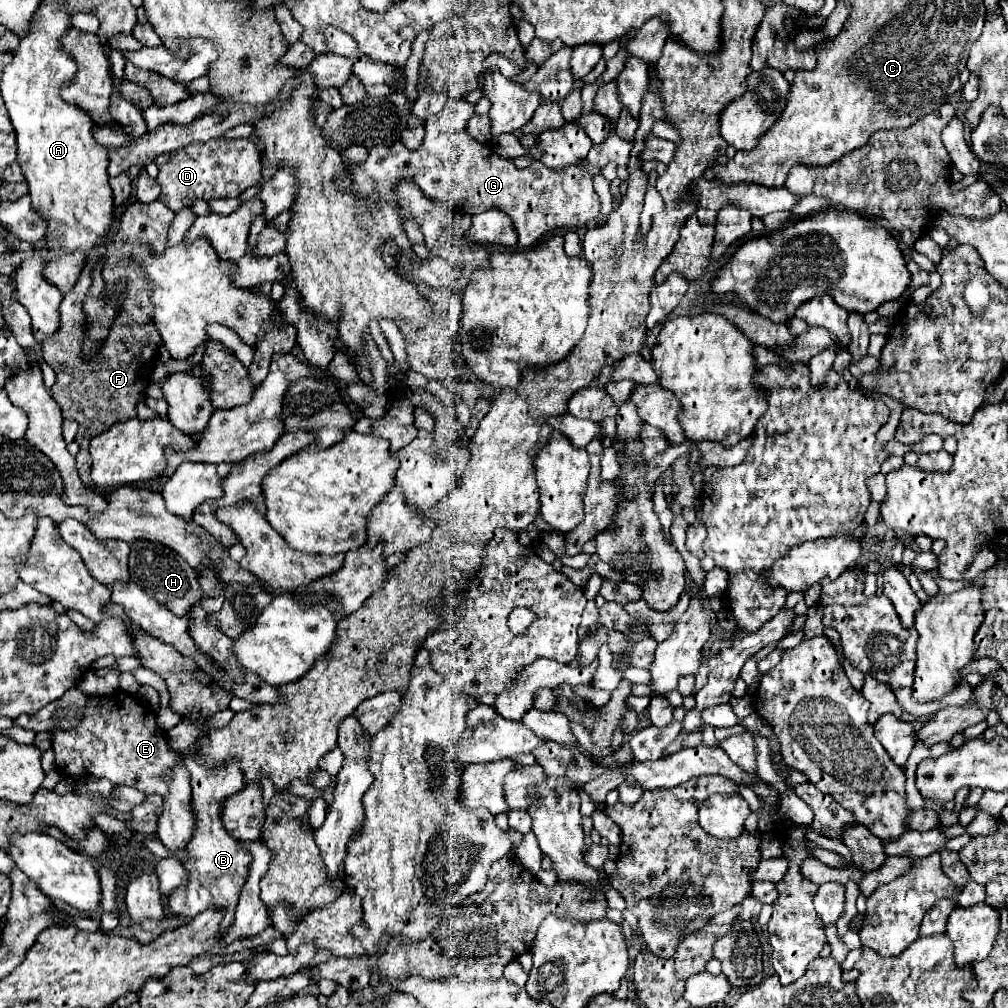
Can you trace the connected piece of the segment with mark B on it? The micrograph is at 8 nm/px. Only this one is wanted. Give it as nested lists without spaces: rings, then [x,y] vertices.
[[[187,756],[183,758],[183,766],[191,772],[191,804],[193,804],[191,812],[195,816],[195,832],[185,846],[185,852],[189,854],[189,860],[183,862],[189,876],[187,886],[183,884],[173,890],[173,894],[169,896],[169,910],[175,916],[197,916],[203,910],[215,906],[223,910],[221,932],[225,932],[233,918],[239,890],[247,880],[251,854],[247,854],[243,844],[225,830],[221,820],[221,810],[227,798],[243,790],[245,776],[239,768],[239,760],[231,760],[219,768],[205,768],[205,766],[199,766],[197,760]]]

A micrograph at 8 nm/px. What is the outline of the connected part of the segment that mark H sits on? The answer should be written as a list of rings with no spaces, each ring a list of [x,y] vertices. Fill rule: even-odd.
[[[135,540],[131,542],[131,554],[129,554],[129,576],[131,582],[141,586],[147,594],[151,594],[159,604],[169,608],[177,616],[189,614],[191,606],[195,606],[201,600],[201,590],[197,582],[197,572],[171,548],[151,542],[151,540]]]

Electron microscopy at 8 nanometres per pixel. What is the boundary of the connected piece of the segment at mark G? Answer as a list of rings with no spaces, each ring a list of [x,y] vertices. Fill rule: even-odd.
[[[449,100],[439,114],[427,118],[425,142],[417,150],[407,150],[401,142],[395,142],[393,146],[373,146],[369,158],[363,164],[351,166],[351,174],[339,178],[339,184],[343,188],[351,186],[373,204],[395,202],[393,188],[401,178],[407,178],[415,182],[427,198],[443,200],[449,206],[457,204],[471,216],[499,208],[515,220],[518,244],[523,248],[533,246],[541,236],[553,232],[553,228],[577,230],[599,216],[601,202],[593,190],[593,176],[583,170],[585,162],[569,164],[563,170],[549,170],[543,162],[533,162],[529,168],[519,170],[511,160],[495,154],[491,144],[481,144],[467,134],[465,128],[469,116],[473,116],[473,104],[465,100]],[[543,210],[555,212],[547,214]]]

